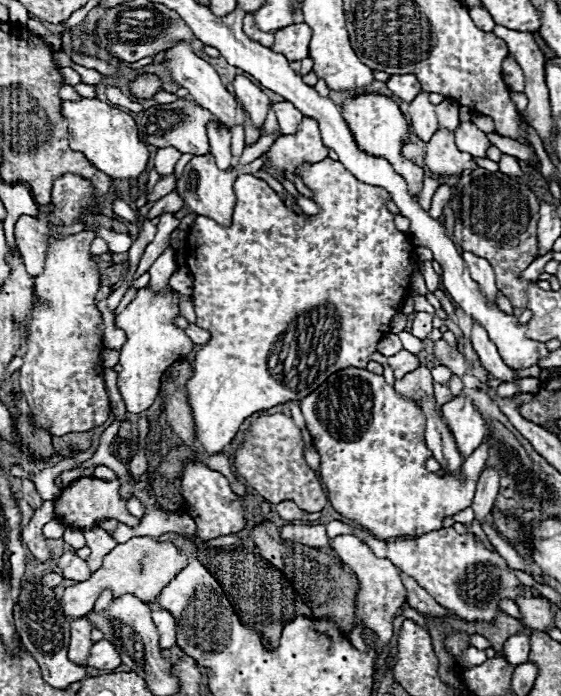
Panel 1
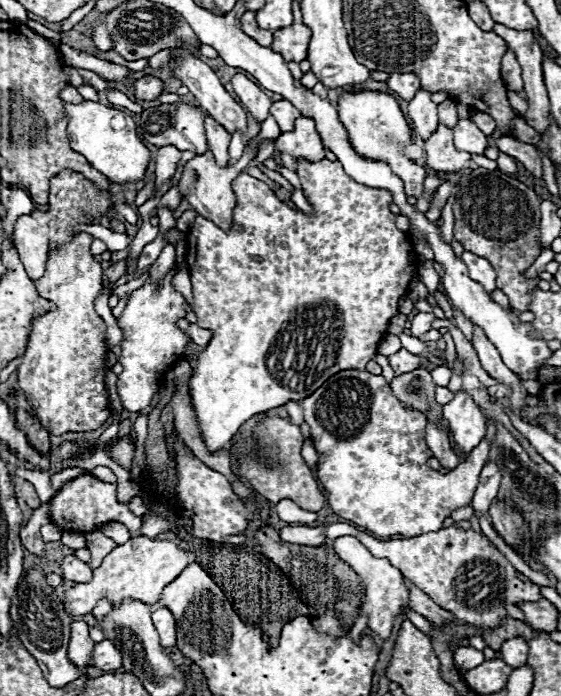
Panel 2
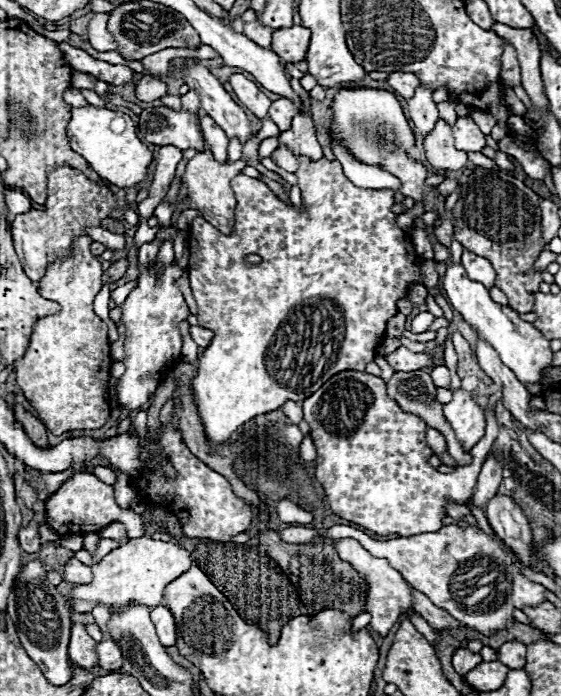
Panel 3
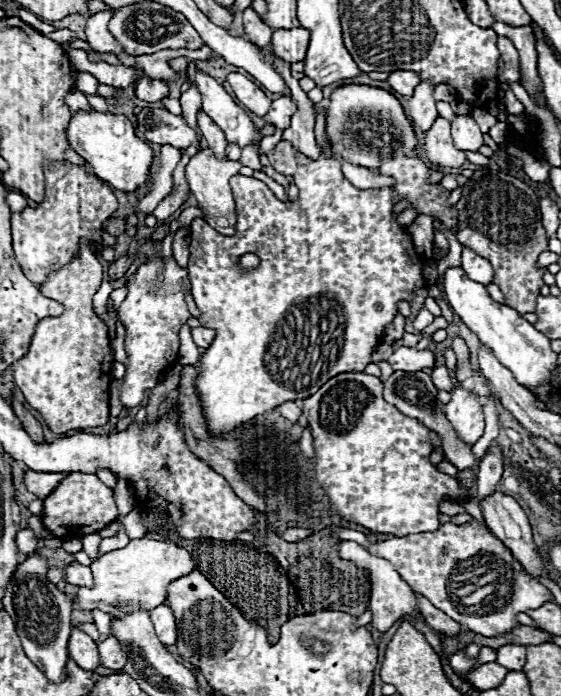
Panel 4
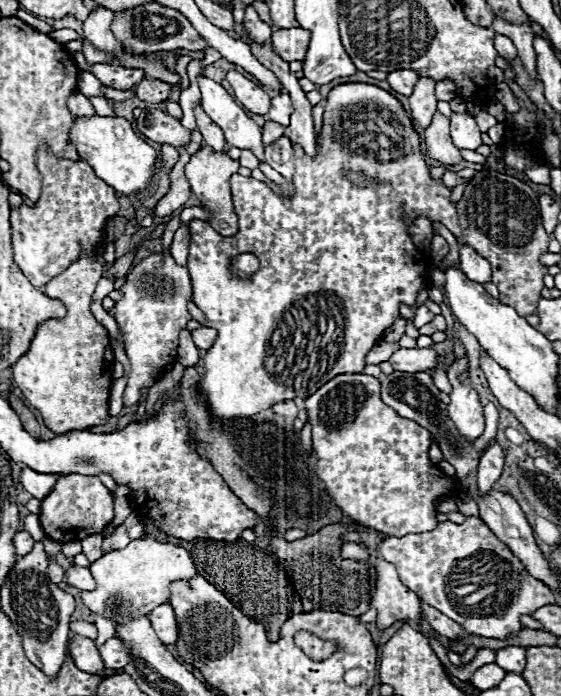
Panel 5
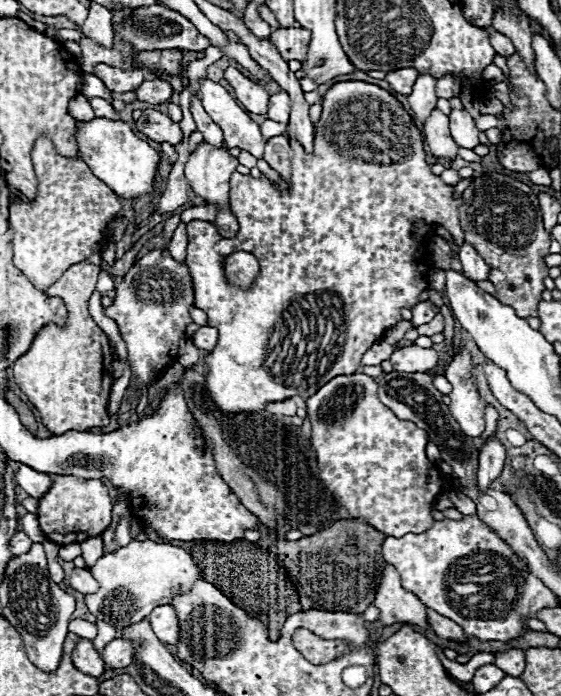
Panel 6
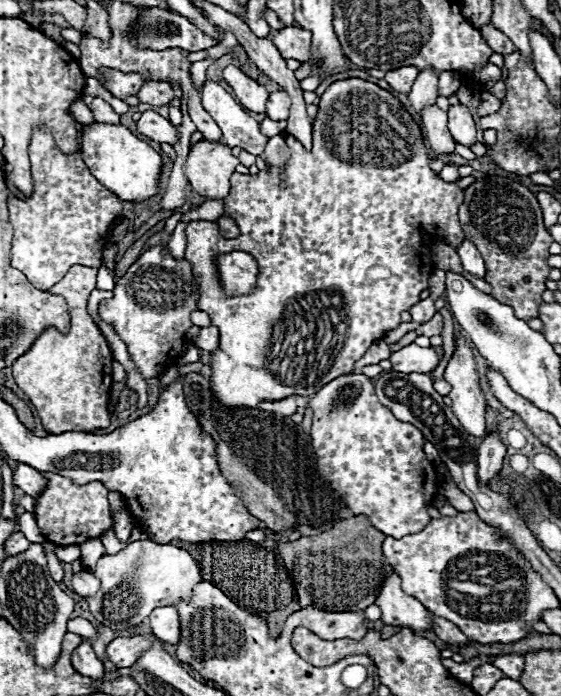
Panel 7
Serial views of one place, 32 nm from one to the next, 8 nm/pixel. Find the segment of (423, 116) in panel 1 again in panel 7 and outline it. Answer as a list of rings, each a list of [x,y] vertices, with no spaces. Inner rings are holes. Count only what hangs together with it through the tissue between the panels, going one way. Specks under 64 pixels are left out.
[[[426,68],[418,74],[414,86],[412,86],[412,92],[408,94],[408,100],[412,104],[412,108],[422,114],[422,108],[426,106],[434,106],[436,104],[436,98],[438,98],[438,76]]]

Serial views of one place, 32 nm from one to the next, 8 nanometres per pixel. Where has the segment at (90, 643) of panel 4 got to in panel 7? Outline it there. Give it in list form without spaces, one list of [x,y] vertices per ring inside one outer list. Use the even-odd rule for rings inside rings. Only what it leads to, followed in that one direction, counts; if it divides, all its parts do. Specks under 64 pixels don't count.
[[[84,640],[74,652],[72,652],[72,664],[82,676],[90,676],[94,680],[100,680],[104,676],[104,664],[92,650],[92,644]]]

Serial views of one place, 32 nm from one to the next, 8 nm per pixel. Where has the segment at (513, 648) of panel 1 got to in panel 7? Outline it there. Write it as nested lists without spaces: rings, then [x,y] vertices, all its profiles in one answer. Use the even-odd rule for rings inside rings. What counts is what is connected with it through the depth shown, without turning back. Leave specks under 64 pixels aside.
[[[518,652],[502,654],[502,656],[496,656],[492,664],[494,664],[496,668],[500,668],[506,678],[518,680],[520,674],[522,674],[522,670],[524,670],[524,656],[518,654]]]

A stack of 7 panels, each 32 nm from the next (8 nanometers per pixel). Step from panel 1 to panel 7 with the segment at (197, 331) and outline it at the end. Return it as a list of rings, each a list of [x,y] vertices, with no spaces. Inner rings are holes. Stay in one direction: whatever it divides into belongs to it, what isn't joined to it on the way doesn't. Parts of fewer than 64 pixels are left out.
[[[208,326],[208,328],[200,328],[198,336],[196,336],[196,346],[200,350],[208,350],[214,352],[218,348],[218,328]]]

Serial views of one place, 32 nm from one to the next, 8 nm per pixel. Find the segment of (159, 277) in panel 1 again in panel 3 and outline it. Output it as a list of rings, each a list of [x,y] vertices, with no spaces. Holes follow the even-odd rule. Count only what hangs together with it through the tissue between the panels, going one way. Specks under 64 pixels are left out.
[[[166,240],[158,252],[158,258],[156,258],[156,264],[160,264],[162,268],[166,268],[166,264],[172,264],[174,262],[174,246],[170,240]]]

